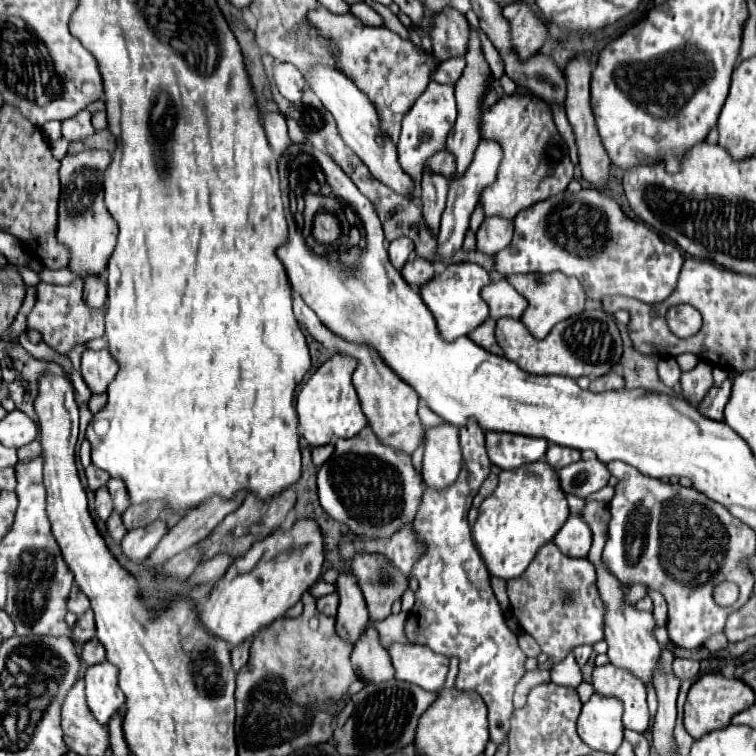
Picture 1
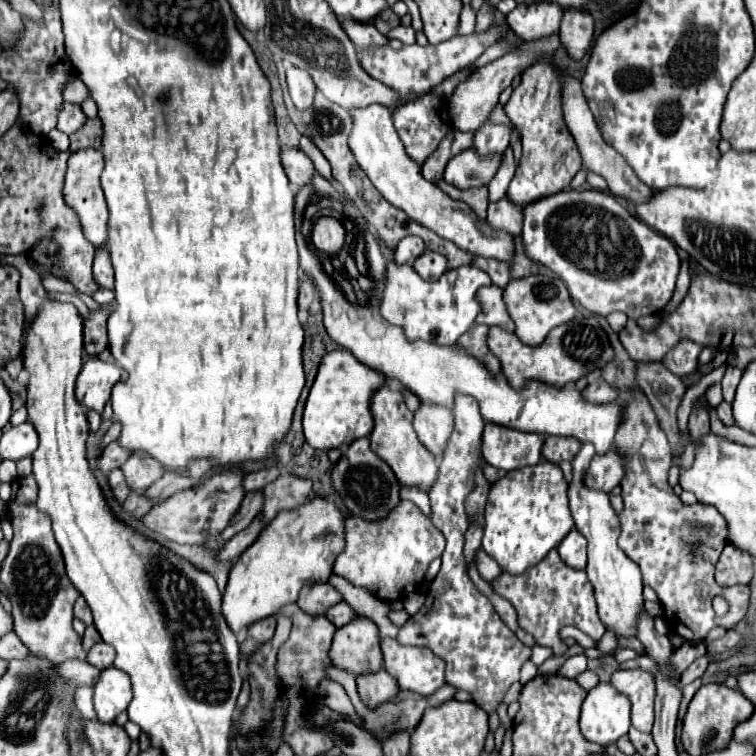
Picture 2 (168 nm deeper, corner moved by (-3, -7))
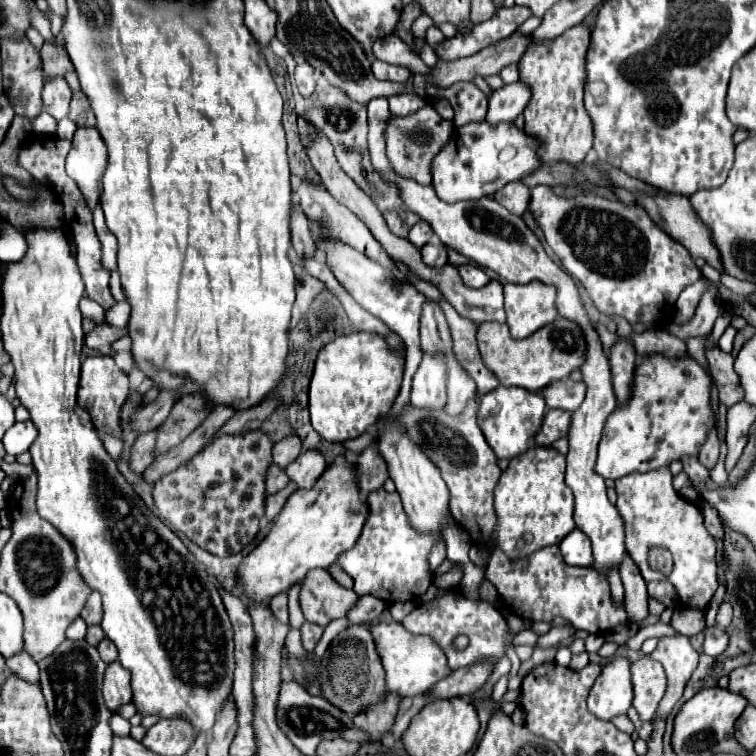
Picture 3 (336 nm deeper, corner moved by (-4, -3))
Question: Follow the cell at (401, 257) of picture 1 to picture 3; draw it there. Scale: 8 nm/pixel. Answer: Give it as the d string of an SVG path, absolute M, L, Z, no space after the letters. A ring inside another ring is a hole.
M420 219L420 221L412 227L412 231L410 231L410 235L408 235L408 241L420 249L420 247L424 247L424 245L428 243L428 239L432 237L432 233L434 233L432 227L428 227L428 223L424 223L424 221Z

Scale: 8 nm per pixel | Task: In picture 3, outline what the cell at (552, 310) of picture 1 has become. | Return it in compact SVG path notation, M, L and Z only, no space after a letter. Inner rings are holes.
M530 281L526 285L504 283L504 297L506 323L512 339L524 339L558 317L554 307L556 287L552 285L540 281Z

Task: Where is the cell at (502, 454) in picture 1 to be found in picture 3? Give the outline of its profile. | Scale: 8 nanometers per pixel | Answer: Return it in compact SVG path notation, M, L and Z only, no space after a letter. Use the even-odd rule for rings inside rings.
M500 385L496 391L490 391L478 399L478 425L498 459L512 459L524 453L530 447L536 431L540 429L544 413L544 397L532 391L524 391L520 387Z

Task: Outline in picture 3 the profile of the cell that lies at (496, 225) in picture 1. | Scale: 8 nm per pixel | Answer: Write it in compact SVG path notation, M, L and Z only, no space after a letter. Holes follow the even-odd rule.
M514 181L514 183L508 183L506 187L502 187L500 191L496 191L494 199L504 205L508 211L512 211L514 215L524 215L524 211L528 209L528 203L530 203L530 189L520 183L520 181Z

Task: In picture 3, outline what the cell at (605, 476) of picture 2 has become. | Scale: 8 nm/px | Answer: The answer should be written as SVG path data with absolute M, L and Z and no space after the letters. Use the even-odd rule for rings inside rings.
M662 353L642 355L636 363L636 379L632 379L632 399L628 407L620 407L608 415L602 441L598 445L598 459L594 471L604 479L620 479L630 473L644 473L656 467L668 467L672 461L680 461L688 455L698 455L708 431L714 429L716 419L710 405L712 379L708 371L696 363L692 355L684 357L666 357Z

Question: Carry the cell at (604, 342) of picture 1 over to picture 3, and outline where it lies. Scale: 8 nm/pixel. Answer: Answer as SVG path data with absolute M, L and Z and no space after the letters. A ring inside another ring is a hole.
M560 317L520 341L508 335L508 325L504 323L480 323L476 339L484 365L504 387L522 387L536 393L552 381L568 377L584 363L584 339L578 325Z

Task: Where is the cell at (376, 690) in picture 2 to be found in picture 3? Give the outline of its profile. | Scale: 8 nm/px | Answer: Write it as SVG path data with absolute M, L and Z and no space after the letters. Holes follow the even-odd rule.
M388 693L382 703L364 709L352 721L356 723L356 727L364 727L364 731L372 735L372 743L378 743L382 735L392 729L394 717L398 713L398 701L400 697L396 693Z

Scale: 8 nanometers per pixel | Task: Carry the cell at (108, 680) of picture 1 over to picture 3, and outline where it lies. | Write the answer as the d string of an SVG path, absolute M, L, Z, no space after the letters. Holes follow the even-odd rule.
M118 661L110 663L106 673L104 673L102 695L104 695L104 701L106 701L108 709L112 709L112 711L116 711L120 705L132 701L128 669L124 669Z

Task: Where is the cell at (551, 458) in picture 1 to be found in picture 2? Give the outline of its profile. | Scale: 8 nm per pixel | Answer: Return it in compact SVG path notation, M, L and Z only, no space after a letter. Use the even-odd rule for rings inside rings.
M547 437L545 445L543 445L543 459L551 461L551 463L561 463L567 461L571 463L571 459L579 453L581 443L577 439L557 439L557 437Z

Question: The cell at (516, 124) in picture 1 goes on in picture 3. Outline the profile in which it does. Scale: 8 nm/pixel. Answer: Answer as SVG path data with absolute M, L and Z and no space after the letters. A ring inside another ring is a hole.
M580 23L564 31L564 35L552 43L530 43L518 63L520 79L532 89L532 99L524 109L524 131L542 141L538 155L548 163L566 161L570 165L578 165L592 149L592 119L582 103L588 43L590 31Z

